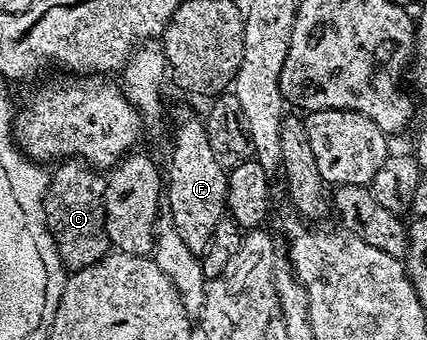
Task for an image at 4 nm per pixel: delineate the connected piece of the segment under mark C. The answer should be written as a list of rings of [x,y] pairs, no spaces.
[[[65,159],[58,164],[54,172],[50,172],[47,181],[47,192],[43,198],[45,209],[45,221],[53,241],[57,245],[57,253],[61,257],[64,268],[74,273],[92,267],[98,259],[108,254],[109,244],[107,241],[107,230],[105,229],[105,185],[106,178],[89,163],[82,159]]]

